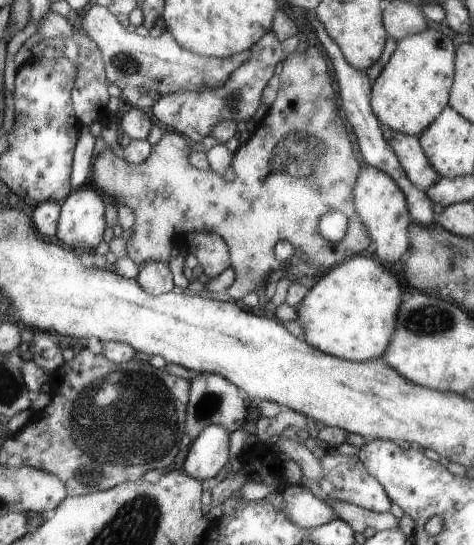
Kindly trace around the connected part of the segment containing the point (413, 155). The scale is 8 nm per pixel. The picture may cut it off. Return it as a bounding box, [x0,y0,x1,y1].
[380,123,440,191]

